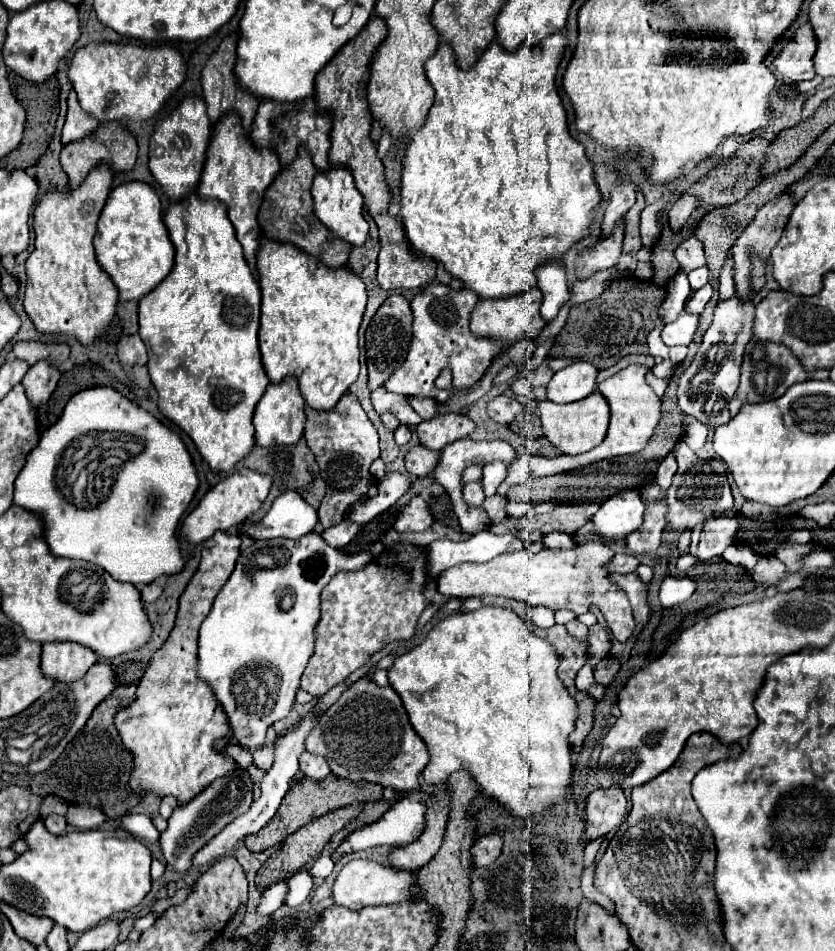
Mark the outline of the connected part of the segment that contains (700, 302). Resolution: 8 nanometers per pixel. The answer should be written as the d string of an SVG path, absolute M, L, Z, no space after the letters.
M705 284L703 288L699 288L699 290L691 296L691 300L687 302L685 310L687 310L687 312L693 312L693 314L701 314L703 308L705 308L705 304L713 298L713 294L715 294L713 286L711 286L711 284Z

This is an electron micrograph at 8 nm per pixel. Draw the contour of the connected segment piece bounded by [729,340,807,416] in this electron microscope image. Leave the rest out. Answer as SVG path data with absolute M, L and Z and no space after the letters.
M751 340L745 348L743 356L743 366L741 366L741 384L729 404L731 416L735 416L743 404L747 402L769 402L779 396L783 396L793 384L807 380L805 370L801 368L799 360L789 352L789 348L773 344L773 342L761 342L761 340Z

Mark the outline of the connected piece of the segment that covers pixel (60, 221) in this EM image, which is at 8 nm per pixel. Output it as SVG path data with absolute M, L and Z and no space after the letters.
M93 168L87 180L73 192L49 192L35 206L35 250L27 258L27 290L25 290L25 312L33 320L37 332L41 334L67 334L75 336L83 346L91 346L101 332L107 330L117 314L119 292L109 274L99 268L93 248L93 236L97 232L97 222L105 206L107 194L111 190L113 172L109 168Z

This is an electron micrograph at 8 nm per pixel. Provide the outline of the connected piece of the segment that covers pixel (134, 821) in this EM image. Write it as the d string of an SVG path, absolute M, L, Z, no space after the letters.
M131 814L131 816L123 816L121 824L125 830L129 830L133 836L143 838L147 844L157 844L159 842L159 832L153 826L151 818L143 816L143 814Z

